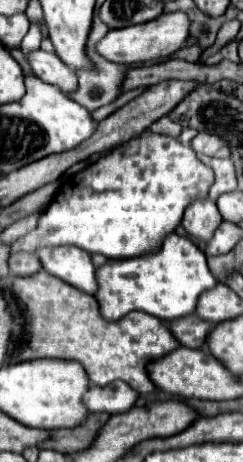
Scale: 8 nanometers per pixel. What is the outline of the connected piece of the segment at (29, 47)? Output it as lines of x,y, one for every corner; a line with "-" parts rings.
32,24
30,26
30,32
22,40
22,54
28,56
28,52
36,52
36,48
40,48
40,42
42,42
40,28
36,24

